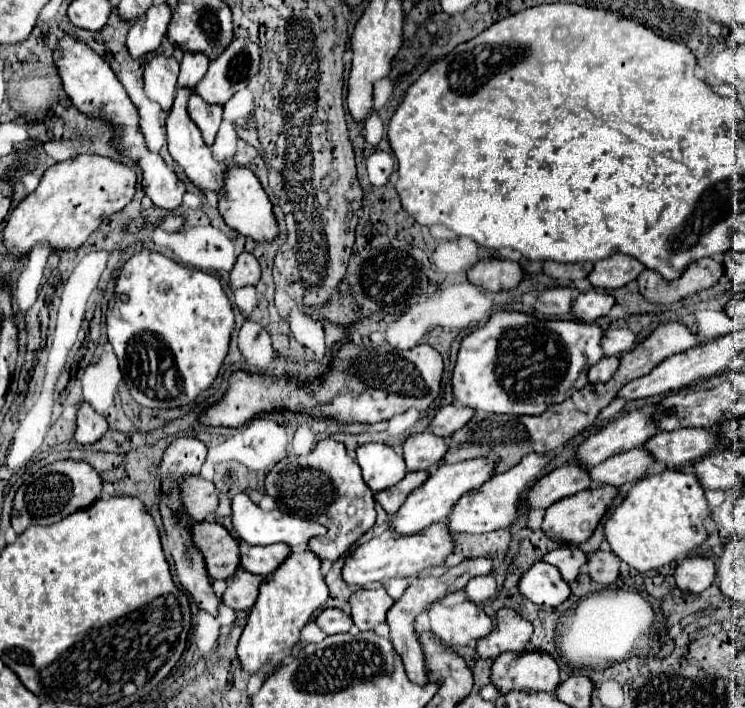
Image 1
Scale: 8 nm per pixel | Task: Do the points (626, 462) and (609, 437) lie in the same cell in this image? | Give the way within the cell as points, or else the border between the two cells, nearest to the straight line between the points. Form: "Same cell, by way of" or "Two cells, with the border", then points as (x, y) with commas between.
Two cells, with the border (587, 468), (595, 467), (596, 465), (602, 463), (602, 461), (605, 461), (610, 457), (616, 456), (617, 454), (625, 453), (630, 449), (641, 447)

